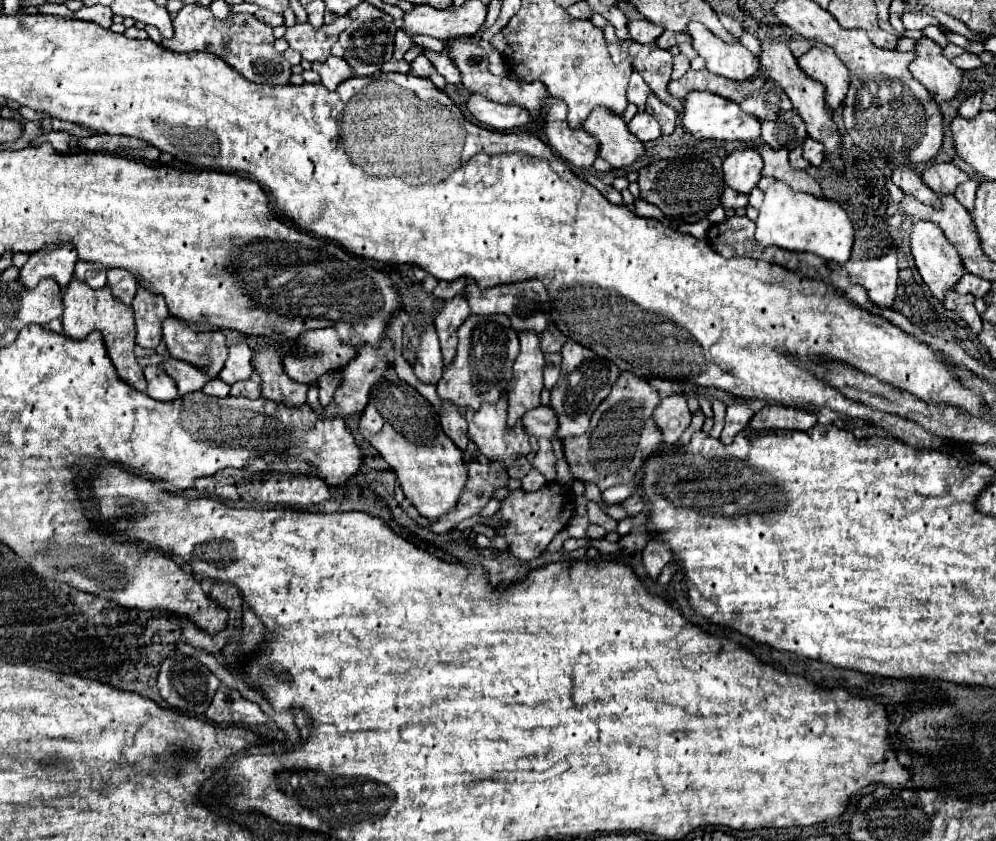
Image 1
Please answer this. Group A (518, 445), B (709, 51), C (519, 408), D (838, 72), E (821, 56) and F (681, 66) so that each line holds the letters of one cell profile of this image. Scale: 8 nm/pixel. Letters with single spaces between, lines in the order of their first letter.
A
B
C
D E
F

